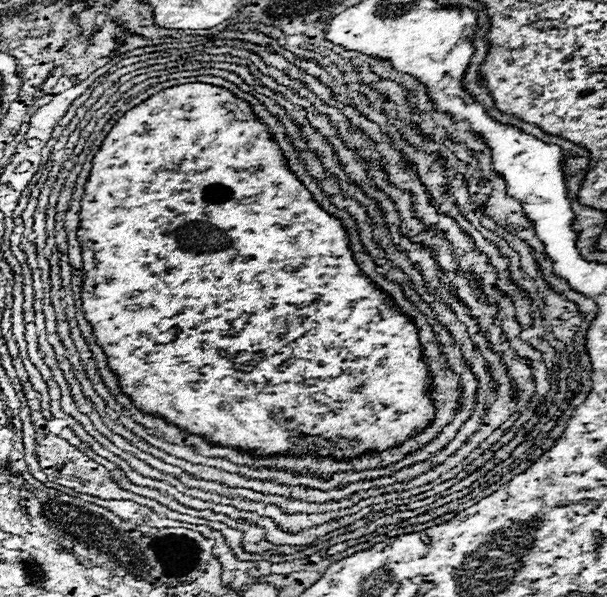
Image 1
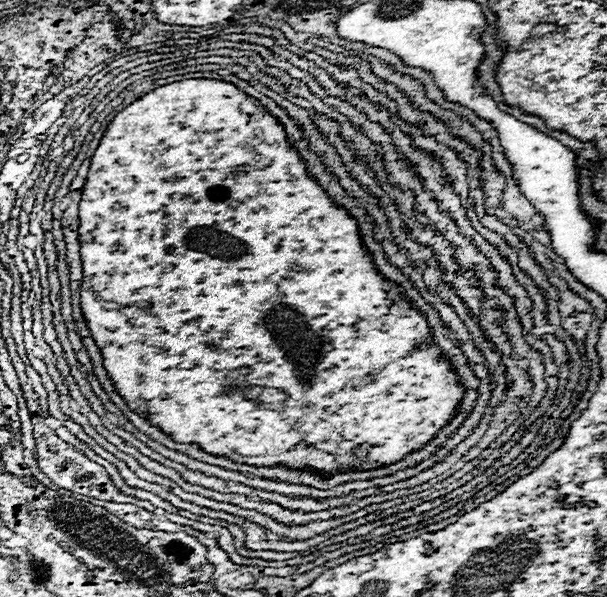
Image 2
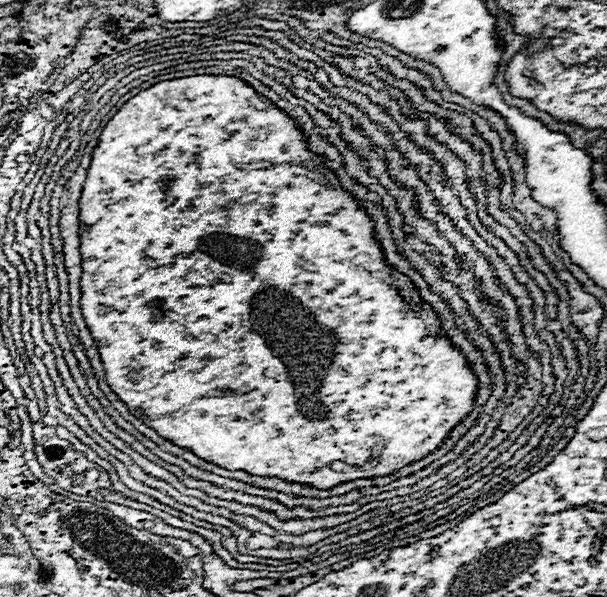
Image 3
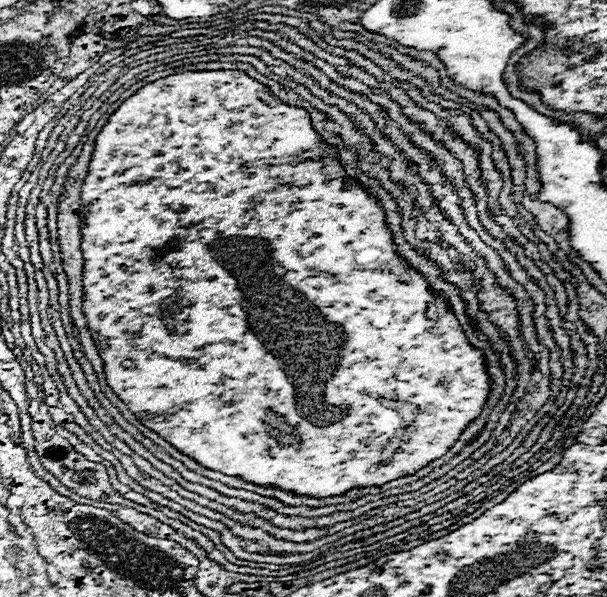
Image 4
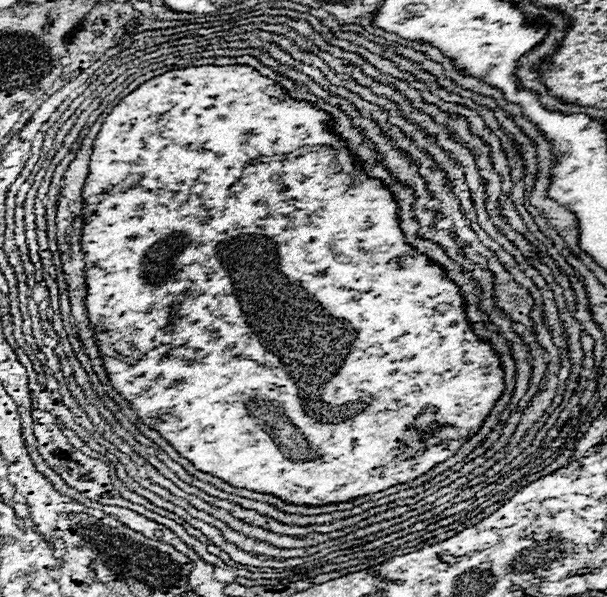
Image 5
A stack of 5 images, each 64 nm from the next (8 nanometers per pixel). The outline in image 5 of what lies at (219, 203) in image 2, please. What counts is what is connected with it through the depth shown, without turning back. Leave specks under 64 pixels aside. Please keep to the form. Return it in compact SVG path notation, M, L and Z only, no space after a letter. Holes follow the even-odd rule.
M192 66L192 68L186 68L186 70L172 70L172 72L156 76L152 80L144 82L142 86L138 86L132 94L128 94L108 114L108 118L102 124L102 130L98 132L98 138L94 142L94 152L92 152L92 158L90 158L90 174L88 174L84 190L82 190L82 200L84 200L84 208L82 208L82 212L84 212L82 248L84 248L84 254L86 254L86 288L88 288L86 314L90 318L90 326L94 330L94 338L96 338L96 344L100 348L100 356L104 360L104 368L108 372L108 378L110 378L110 384L114 386L114 390L124 400L130 402L130 408L136 412L136 416L144 424L148 424L164 440L168 440L176 448L176 452L180 452L180 456L188 458L198 470L214 474L214 476L230 482L232 486L240 486L240 488L248 488L248 490L256 490L256 492L264 492L264 494L274 494L274 496L280 496L282 500L292 502L292 504L314 504L314 506L322 506L322 504L330 504L330 502L346 502L346 500L354 500L354 498L364 496L364 494L386 490L386 488L390 488L394 484L400 484L400 482L410 482L416 476L430 470L434 464L444 462L480 428L482 420L488 416L494 402L500 398L500 394L504 390L504 376L502 376L500 360L494 354L492 346L480 342L474 336L474 332L470 330L470 326L466 322L466 312L464 312L464 304L462 304L462 296L460 296L458 286L452 280L446 280L442 268L430 264L424 256L414 254L414 250L404 242L404 236L402 236L402 232L398 228L398 220L396 220L396 208L398 206L396 206L392 194L380 184L380 180L370 180L358 166L354 166L354 156L346 150L344 142L338 140L330 130L326 130L328 118L330 116L326 112L314 108L312 104L296 102L296 100L288 98L284 94L284 90L274 84L274 80L268 80L268 78L260 76L256 70L252 70L248 66ZM296 130L302 130L302 136L304 136L302 146L298 148L296 156L286 158L282 162L248 164L250 160L260 158L260 156L284 156L284 152L272 152L272 150L286 150L284 146L288 142L284 140L282 134L296 134ZM338 254L348 256L348 258L356 258L356 260L352 260L348 264L342 264L342 262L336 260Z

